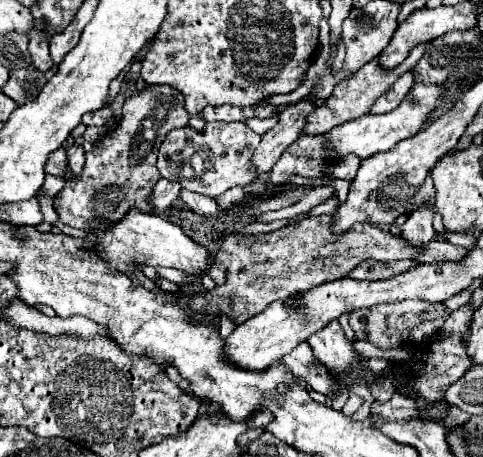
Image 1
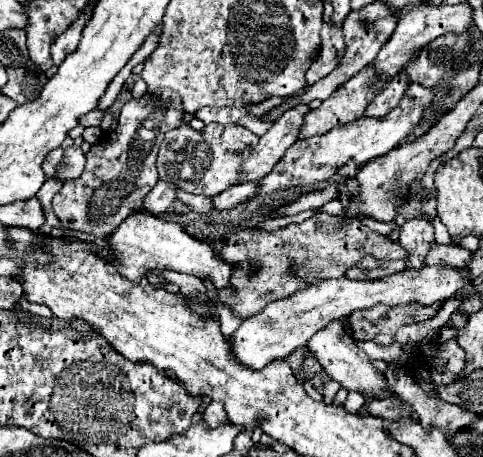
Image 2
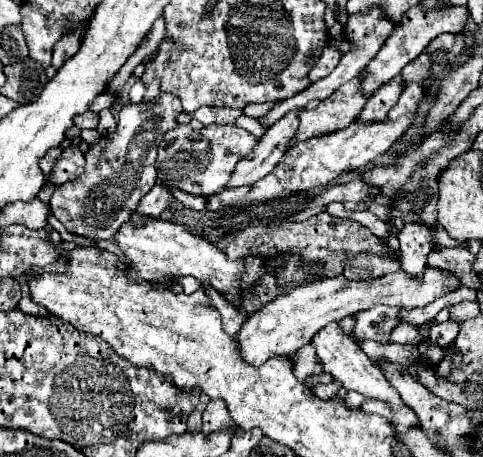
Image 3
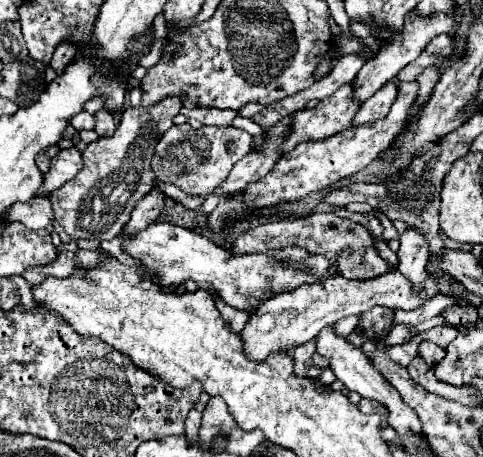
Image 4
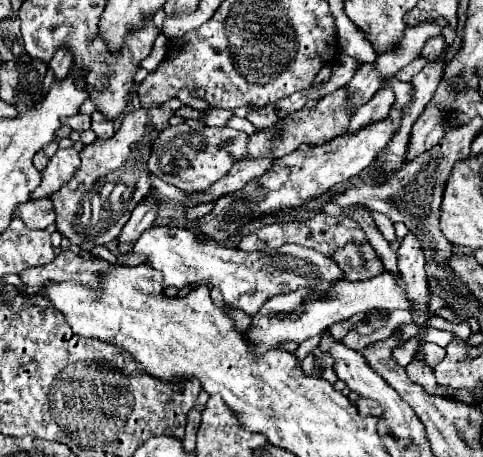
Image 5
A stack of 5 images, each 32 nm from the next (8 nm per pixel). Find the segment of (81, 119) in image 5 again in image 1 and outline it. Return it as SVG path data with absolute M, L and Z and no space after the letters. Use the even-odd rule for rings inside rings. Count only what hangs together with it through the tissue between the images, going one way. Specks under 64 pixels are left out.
M106 106L106 108L100 108L96 112L88 112L88 116L84 116L82 124L86 124L86 126L104 126L112 118L114 118L114 112L112 112L110 106Z

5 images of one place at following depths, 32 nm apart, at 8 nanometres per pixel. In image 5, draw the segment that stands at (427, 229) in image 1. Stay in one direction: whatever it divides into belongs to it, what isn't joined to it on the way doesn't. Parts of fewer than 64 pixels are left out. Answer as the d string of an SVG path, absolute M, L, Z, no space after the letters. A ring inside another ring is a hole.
M408 232L400 240L398 248L398 272L408 284L408 298L414 300L414 312L418 316L418 324L426 322L426 308L428 308L428 286L426 286L426 256L422 242Z

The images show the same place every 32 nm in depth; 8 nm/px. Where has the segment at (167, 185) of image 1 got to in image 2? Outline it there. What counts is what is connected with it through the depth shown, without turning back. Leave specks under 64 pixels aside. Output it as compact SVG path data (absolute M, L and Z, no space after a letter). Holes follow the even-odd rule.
M158 180L158 184L150 190L150 194L146 196L146 210L152 214L162 214L174 200L176 200L176 184Z

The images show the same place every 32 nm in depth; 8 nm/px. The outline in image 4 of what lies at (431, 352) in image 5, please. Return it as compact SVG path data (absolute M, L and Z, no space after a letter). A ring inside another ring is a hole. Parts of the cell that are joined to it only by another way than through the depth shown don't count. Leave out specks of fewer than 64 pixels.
M427 341L419 345L418 351L419 355L430 367L436 366L445 356L445 349Z

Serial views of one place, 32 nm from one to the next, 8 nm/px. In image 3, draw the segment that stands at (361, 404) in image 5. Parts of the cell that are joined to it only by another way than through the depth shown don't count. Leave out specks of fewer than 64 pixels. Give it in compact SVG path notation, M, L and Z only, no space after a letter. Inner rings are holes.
M364 400L364 404L360 406L360 410L364 410L364 413L380 414L380 416L384 416L384 418L392 420L392 410L390 410L390 408L388 408L388 404L384 404L382 400Z

